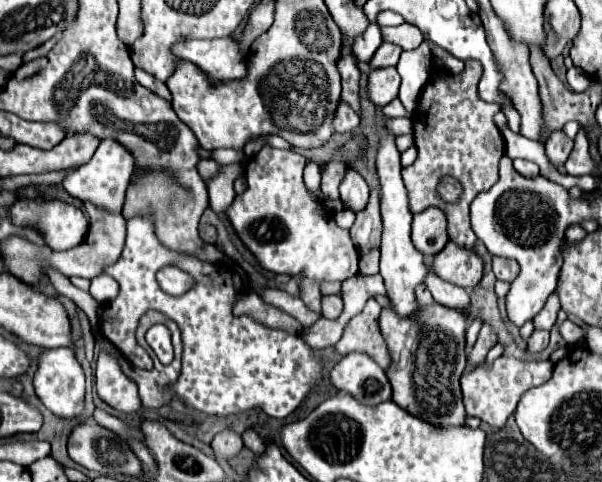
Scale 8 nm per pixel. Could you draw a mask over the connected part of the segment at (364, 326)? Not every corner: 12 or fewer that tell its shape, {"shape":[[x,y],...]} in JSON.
{"shape":[[379,303],[345,325],[341,355],[369,355],[389,367],[387,345],[379,331]]}

